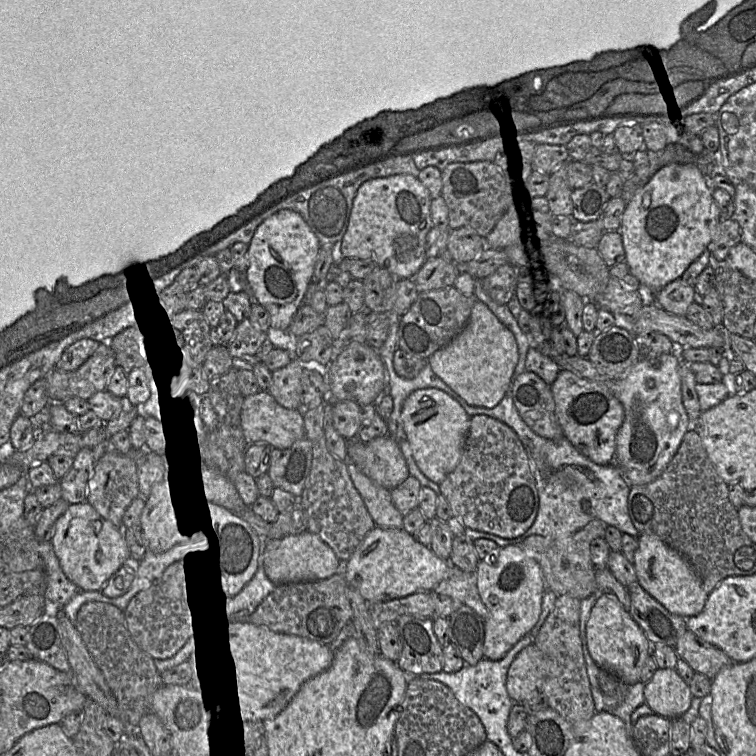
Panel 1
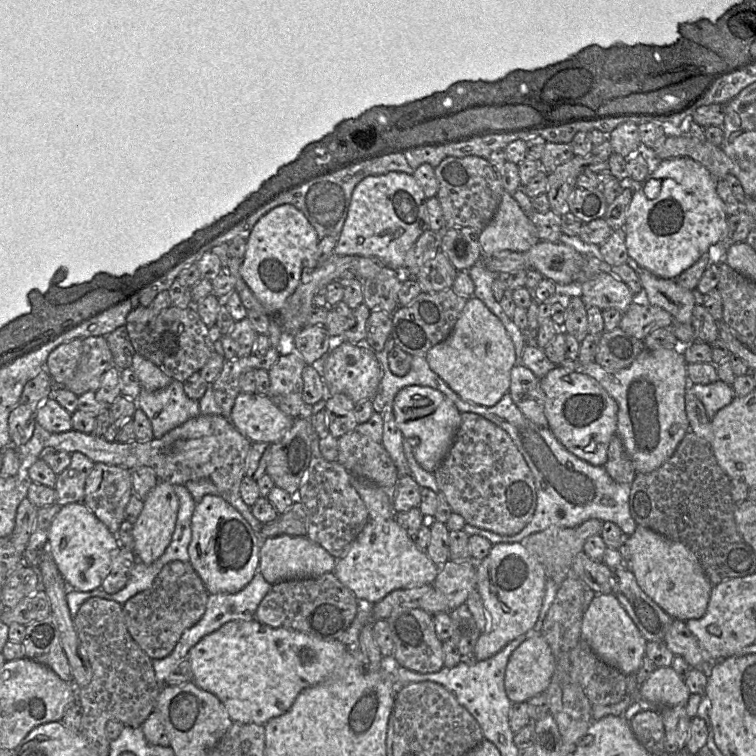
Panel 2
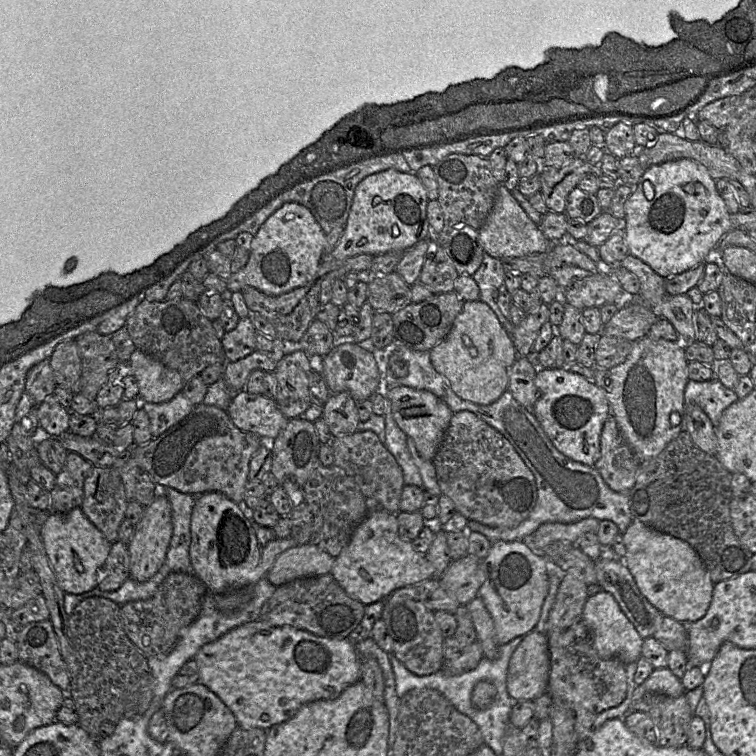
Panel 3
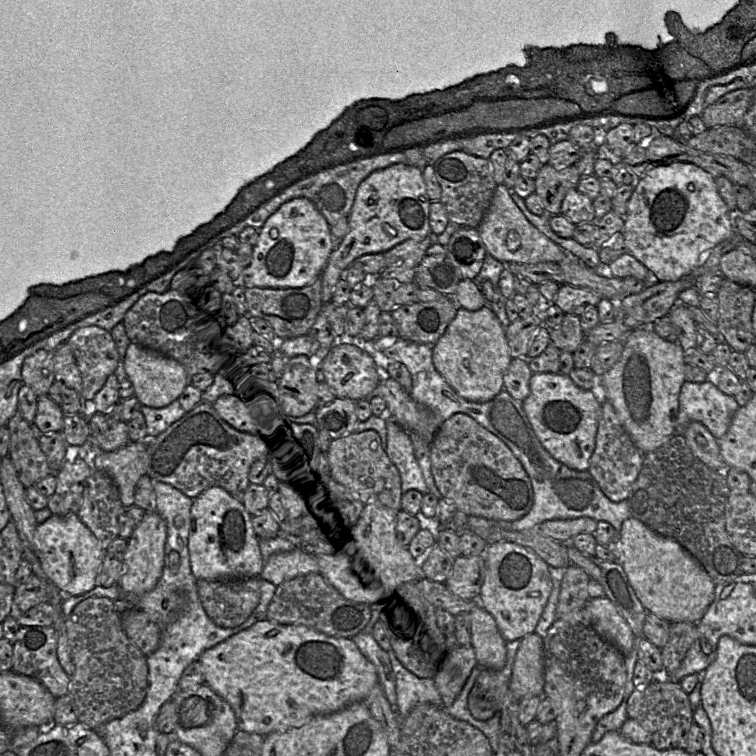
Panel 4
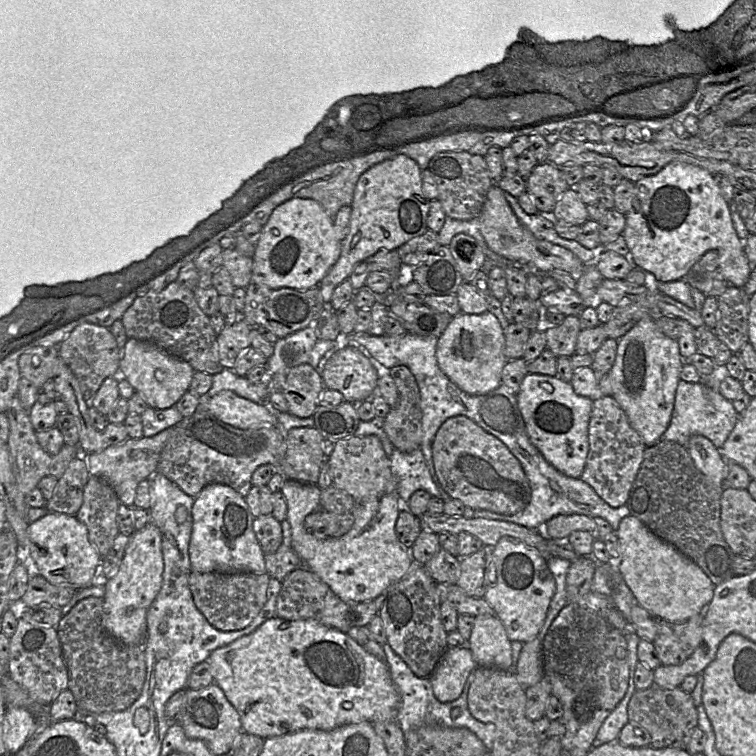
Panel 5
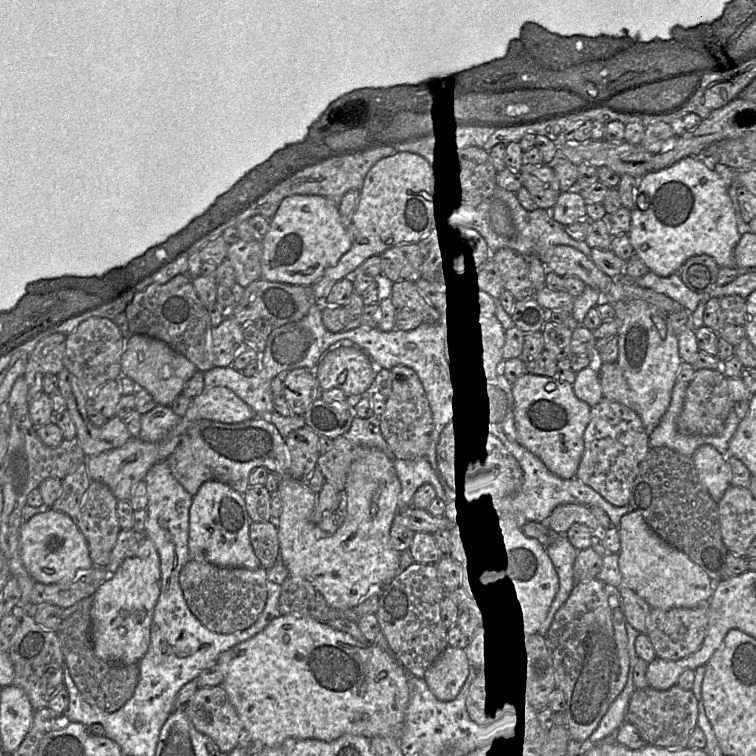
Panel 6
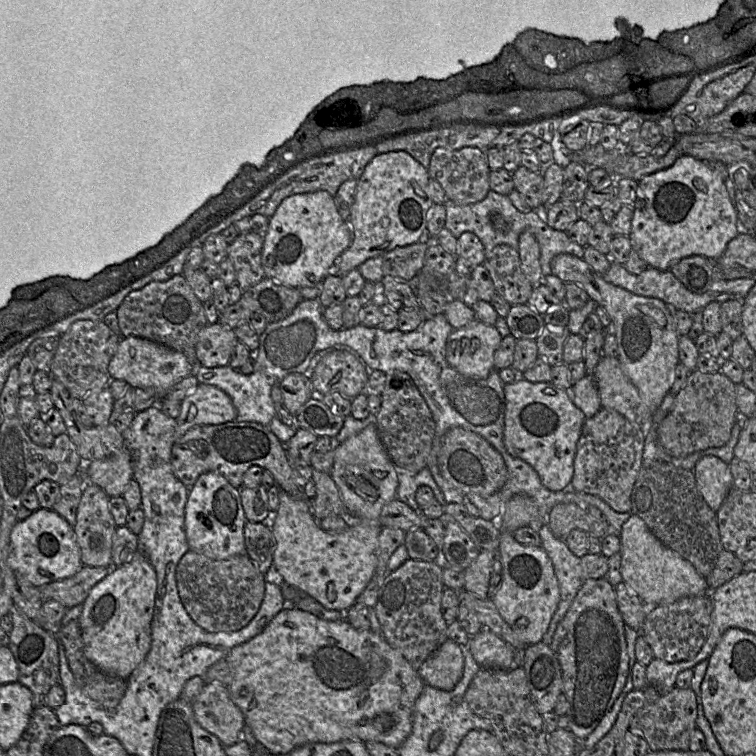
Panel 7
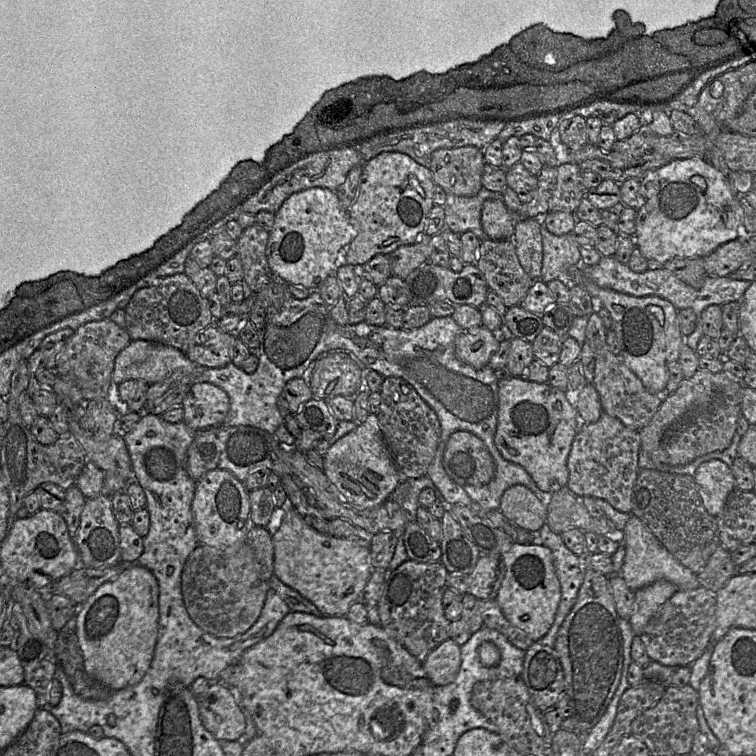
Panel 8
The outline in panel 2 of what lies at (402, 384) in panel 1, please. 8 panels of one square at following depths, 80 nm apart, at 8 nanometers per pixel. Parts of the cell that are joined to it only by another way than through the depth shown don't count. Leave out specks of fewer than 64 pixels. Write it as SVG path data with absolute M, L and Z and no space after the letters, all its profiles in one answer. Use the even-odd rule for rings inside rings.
M389 337L384 349L381 352L375 352L382 368L379 394L384 397L385 404L386 400L394 400L397 393L407 386L417 385L437 389L447 396L461 413L476 413L506 431L533 474L536 487L536 509L531 521L522 531L512 536L505 536L466 523L463 529L466 534L482 536L493 545L522 543L524 538L550 527L574 528L590 519L613 522L627 535L632 535L635 532L637 524L630 515L629 509L631 484L617 483L609 476L604 467L593 466L568 451L549 428L540 427L527 419L516 406L509 392L505 393L500 401L492 407L464 401L431 370L425 356L413 356L411 368L405 376L394 375L388 363L389 352L394 346L393 338Z

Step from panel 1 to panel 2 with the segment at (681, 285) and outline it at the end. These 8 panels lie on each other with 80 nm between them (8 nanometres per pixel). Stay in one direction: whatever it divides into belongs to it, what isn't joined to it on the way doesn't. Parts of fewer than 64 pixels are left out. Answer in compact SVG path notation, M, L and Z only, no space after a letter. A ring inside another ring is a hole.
M630 257L626 264L636 272L650 305L660 307L680 323L692 323L692 313L696 305L692 290L680 287L673 279L655 276Z

